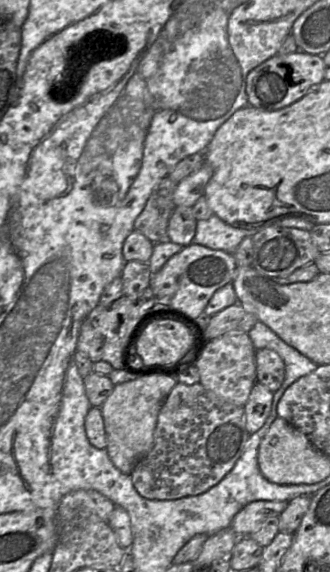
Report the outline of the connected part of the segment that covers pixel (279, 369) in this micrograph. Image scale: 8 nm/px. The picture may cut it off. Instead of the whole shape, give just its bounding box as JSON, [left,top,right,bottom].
[255,348,285,392]

